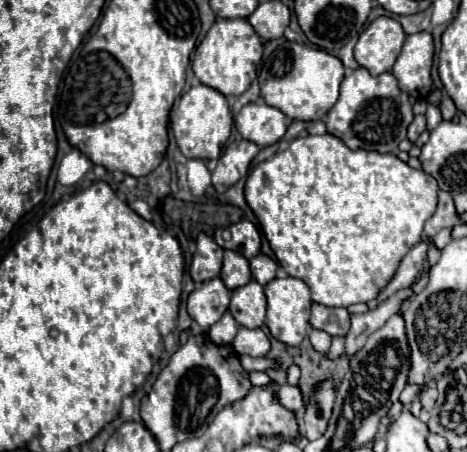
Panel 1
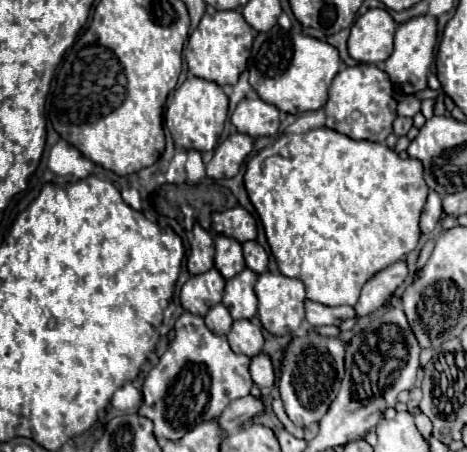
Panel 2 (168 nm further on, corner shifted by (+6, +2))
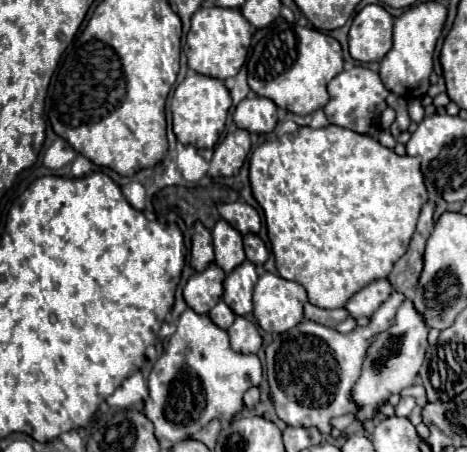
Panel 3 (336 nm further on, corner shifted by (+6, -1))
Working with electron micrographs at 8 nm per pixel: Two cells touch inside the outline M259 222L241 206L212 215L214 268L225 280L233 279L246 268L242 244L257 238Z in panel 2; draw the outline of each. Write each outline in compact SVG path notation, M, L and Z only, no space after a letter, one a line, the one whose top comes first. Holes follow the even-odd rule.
M241 206L212 215L211 233L235 239L239 244L254 241L258 227L259 222Z
M214 235L214 245L214 268L225 280L233 279L246 268L242 244L223 235Z

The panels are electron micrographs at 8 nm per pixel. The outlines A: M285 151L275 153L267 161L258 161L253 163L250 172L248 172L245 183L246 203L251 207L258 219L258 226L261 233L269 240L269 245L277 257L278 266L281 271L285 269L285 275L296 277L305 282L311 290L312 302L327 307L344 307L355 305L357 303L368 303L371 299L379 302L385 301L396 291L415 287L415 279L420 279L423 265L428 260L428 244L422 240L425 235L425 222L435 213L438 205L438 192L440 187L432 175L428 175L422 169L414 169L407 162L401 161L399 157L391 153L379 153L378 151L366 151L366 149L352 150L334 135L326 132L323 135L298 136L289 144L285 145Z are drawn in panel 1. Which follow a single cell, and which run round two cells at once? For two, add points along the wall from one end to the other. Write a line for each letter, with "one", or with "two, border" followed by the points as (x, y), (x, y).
A: two, border (421, 239), (402, 257), (394, 273), (380, 289), (376, 297)

